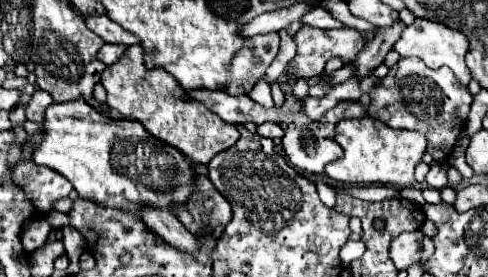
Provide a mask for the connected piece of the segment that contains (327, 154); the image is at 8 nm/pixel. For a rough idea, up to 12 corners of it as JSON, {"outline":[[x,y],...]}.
{"outline":[[288,96],[274,112],[284,126],[284,152],[304,172],[322,174],[342,156],[334,128],[366,116],[358,102],[340,104],[320,120]]}

